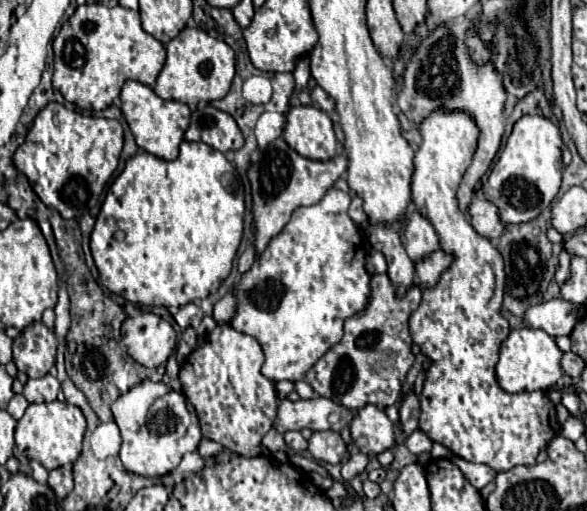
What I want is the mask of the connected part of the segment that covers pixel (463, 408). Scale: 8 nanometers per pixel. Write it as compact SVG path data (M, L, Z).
M439 107L431 111L421 123L419 133L423 137L417 153L415 153L415 173L411 181L413 191L413 203L415 207L429 217L433 227L439 233L441 247L455 255L453 265L441 275L439 283L433 289L423 291L423 301L419 309L409 317L409 329L413 343L421 347L421 351L433 361L425 387L421 393L421 417L419 417L419 429L431 439L447 449L451 449L455 455L473 461L473 463L485 463L493 471L509 471L515 465L535 465L537 453L547 445L547 441L559 431L559 421L555 415L555 405L551 403L549 395L545 391L533 391L533 393L505 393L497 385L495 377L495 365L497 365L497 353L501 341L509 335L509 323L501 317L501 295L495 295L495 273L493 273L493 259L499 255L499 251L489 243L487 237L481 237L471 223L465 219L465 215L457 207L455 191L457 185L469 167L473 153L477 149L479 139L479 127L475 119L467 111L449 111L445 107Z

